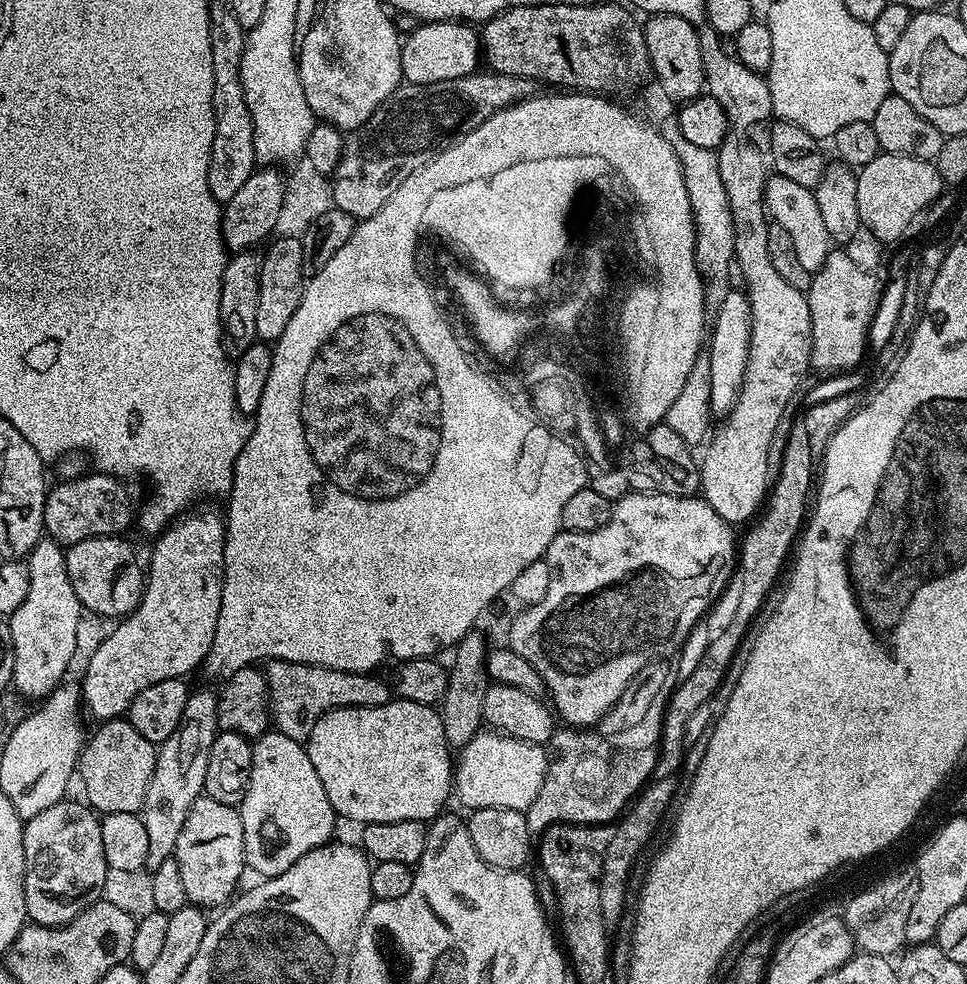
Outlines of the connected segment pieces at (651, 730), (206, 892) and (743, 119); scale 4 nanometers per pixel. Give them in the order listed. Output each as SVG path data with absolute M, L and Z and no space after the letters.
M663 695L654 698L650 710L646 710L646 718L642 718L638 726L630 726L630 730L626 730L619 738L609 738L599 730L557 727L550 741L548 772L544 775L542 790L538 790L538 798L534 798L525 813L527 828L532 835L539 836L545 829L560 823L602 826L615 821L633 803L637 793L653 779L660 755L660 733L664 730L665 703Z
M201 794L190 806L190 814L186 814L186 822L178 834L174 859L178 862L178 870L182 873L182 883L193 905L205 910L216 907L219 909L227 905L237 891L236 883L239 882L240 875L246 872L242 818L239 811L233 805L214 802L214 798Z
M698 30L698 34L707 93L722 106L729 125L736 130L748 130L744 128L750 128L768 116L771 117L772 95L769 92L767 79L761 73L750 71L729 53L726 55L720 46L722 38L715 31L712 30L709 36L704 36L704 33Z

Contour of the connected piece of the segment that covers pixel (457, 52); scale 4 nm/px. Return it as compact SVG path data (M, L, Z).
M424 22L407 33L400 49L400 70L410 84L433 84L462 78L477 71L482 60L482 40L477 29L464 22Z

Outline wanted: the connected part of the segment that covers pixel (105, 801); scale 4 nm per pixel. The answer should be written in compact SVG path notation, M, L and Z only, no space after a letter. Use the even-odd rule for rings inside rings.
M126 718L105 720L96 733L87 737L78 761L78 773L84 783L83 795L97 813L135 812L144 807L146 790L156 765L157 745L152 744Z

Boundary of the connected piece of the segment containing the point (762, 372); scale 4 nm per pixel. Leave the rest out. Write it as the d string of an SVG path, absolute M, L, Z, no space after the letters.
M747 135L725 136L718 146L716 161L732 215L734 268L739 275L740 272L744 275L742 288L752 311L750 350L736 405L721 423L725 424L711 433L703 449L704 465L698 468L703 499L732 526L743 520L751 521L765 503L770 491L768 451L780 428L780 419L804 371L809 371L812 359L812 323L807 295L794 290L790 282L778 275L778 270L770 263L770 249L766 246L769 225L764 207L766 160L744 136Z

